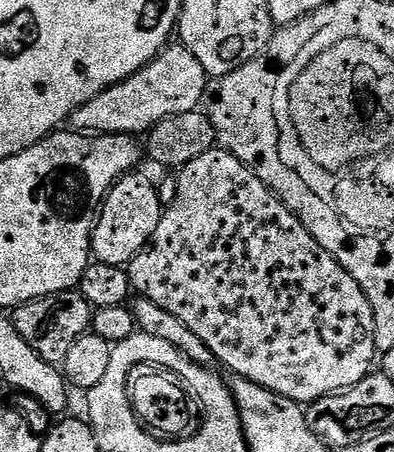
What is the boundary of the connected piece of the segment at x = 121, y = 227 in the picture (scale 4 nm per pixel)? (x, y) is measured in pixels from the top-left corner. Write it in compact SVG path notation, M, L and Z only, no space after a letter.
M139 173L124 174L103 199L95 220L95 231L91 234L94 261L126 267L147 247L153 232L157 232L165 207L158 198L156 183Z

